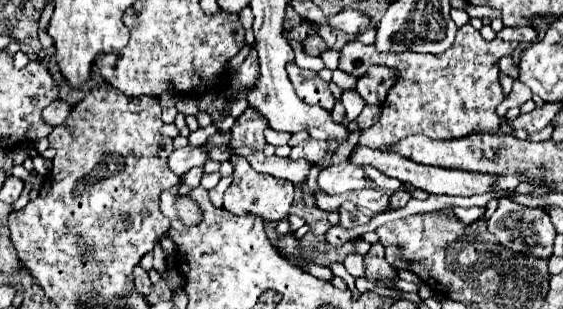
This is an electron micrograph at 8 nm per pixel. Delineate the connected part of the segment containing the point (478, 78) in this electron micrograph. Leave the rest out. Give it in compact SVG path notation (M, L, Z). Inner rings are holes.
M470 24L462 26L456 32L456 40L448 52L442 54L416 54L416 52L404 52L404 54L394 54L394 52L376 52L376 46L364 46L360 42L348 42L342 48L340 56L340 70L360 78L364 74L364 66L388 66L396 72L396 82L390 88L386 102L382 106L380 120L368 128L362 130L360 134L360 144L368 148L380 148L380 146L390 146L396 144L398 140L410 136L410 134L424 134L436 140L450 140L468 136L472 132L494 132L500 126L500 118L496 114L496 106L504 100L502 96L502 86L500 86L500 70L498 70L498 60L510 55L512 50L516 50L516 42L504 42L500 38L494 38L492 42L486 42L478 30L474 30ZM498 42L498 52L488 52L492 50L492 44Z

